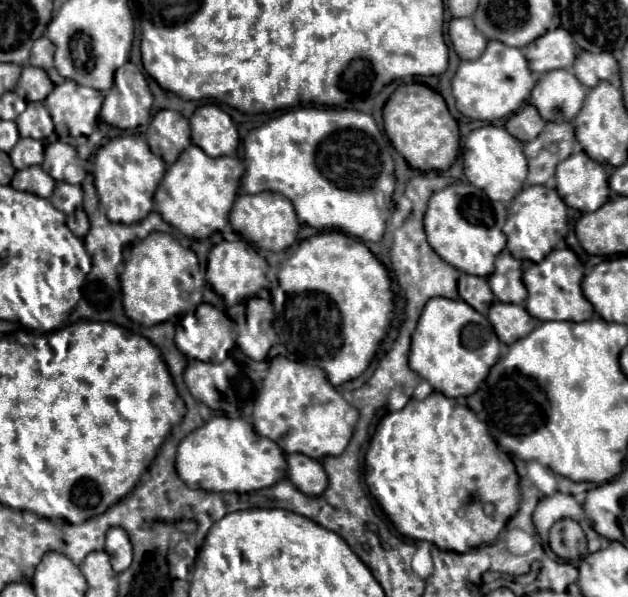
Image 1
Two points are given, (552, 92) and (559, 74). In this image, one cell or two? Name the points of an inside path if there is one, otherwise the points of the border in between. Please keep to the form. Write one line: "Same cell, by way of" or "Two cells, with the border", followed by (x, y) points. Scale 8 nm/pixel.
Same cell, by way of (559, 85)

